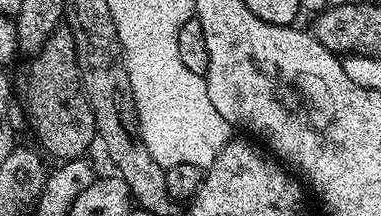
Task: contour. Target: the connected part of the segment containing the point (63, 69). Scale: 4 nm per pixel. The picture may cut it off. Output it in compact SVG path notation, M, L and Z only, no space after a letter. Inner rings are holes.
M67 25L54 29L42 49L27 60L28 72L20 91L24 94L24 111L32 122L35 142L56 161L67 161L87 156L88 146L97 142L96 122L88 95L80 83L80 70L76 64L76 46L72 30Z

